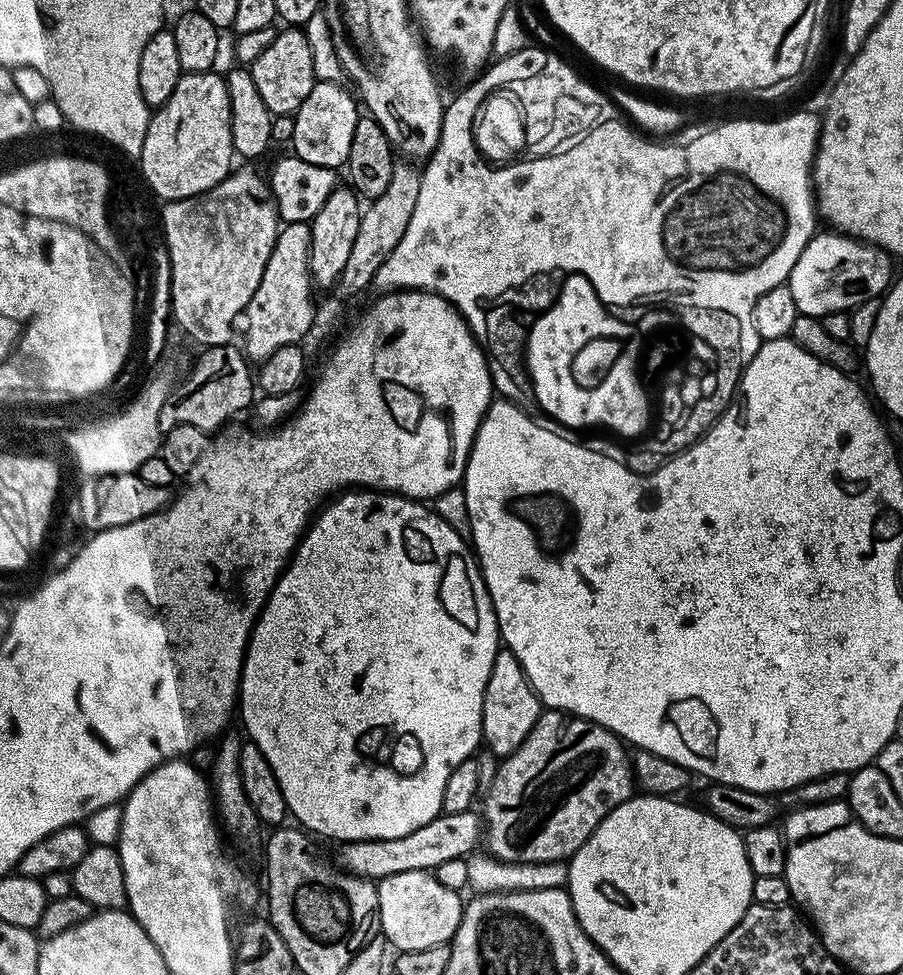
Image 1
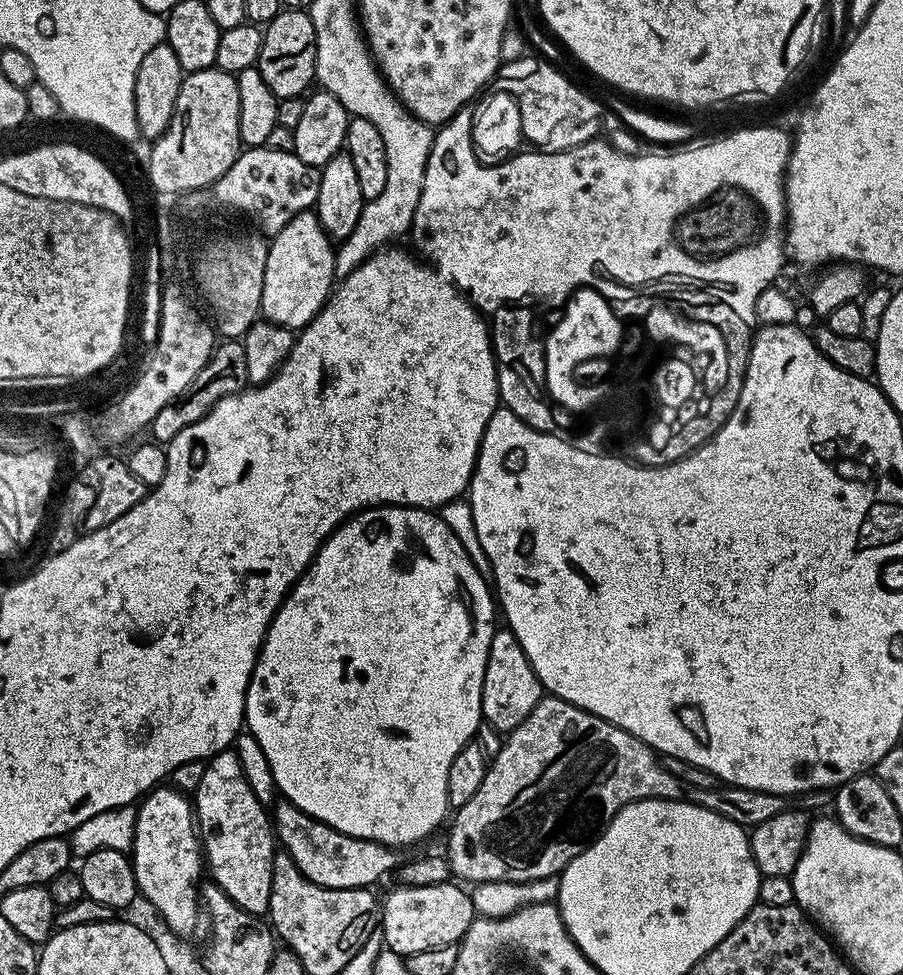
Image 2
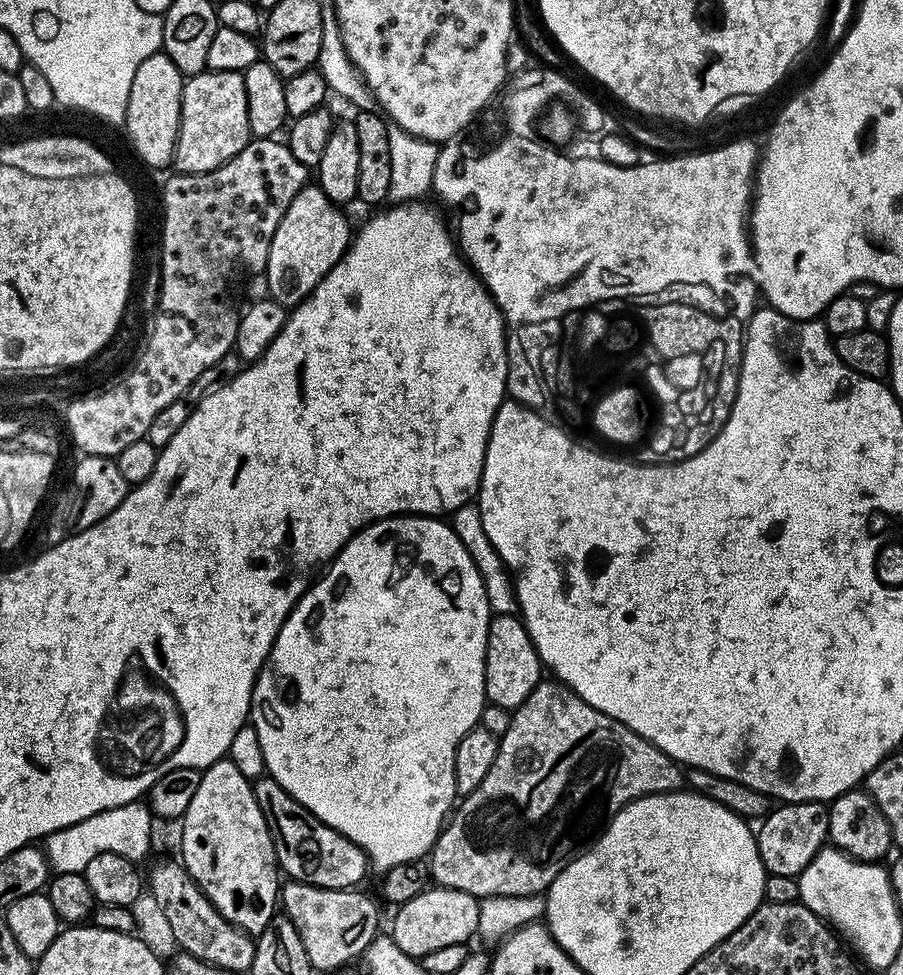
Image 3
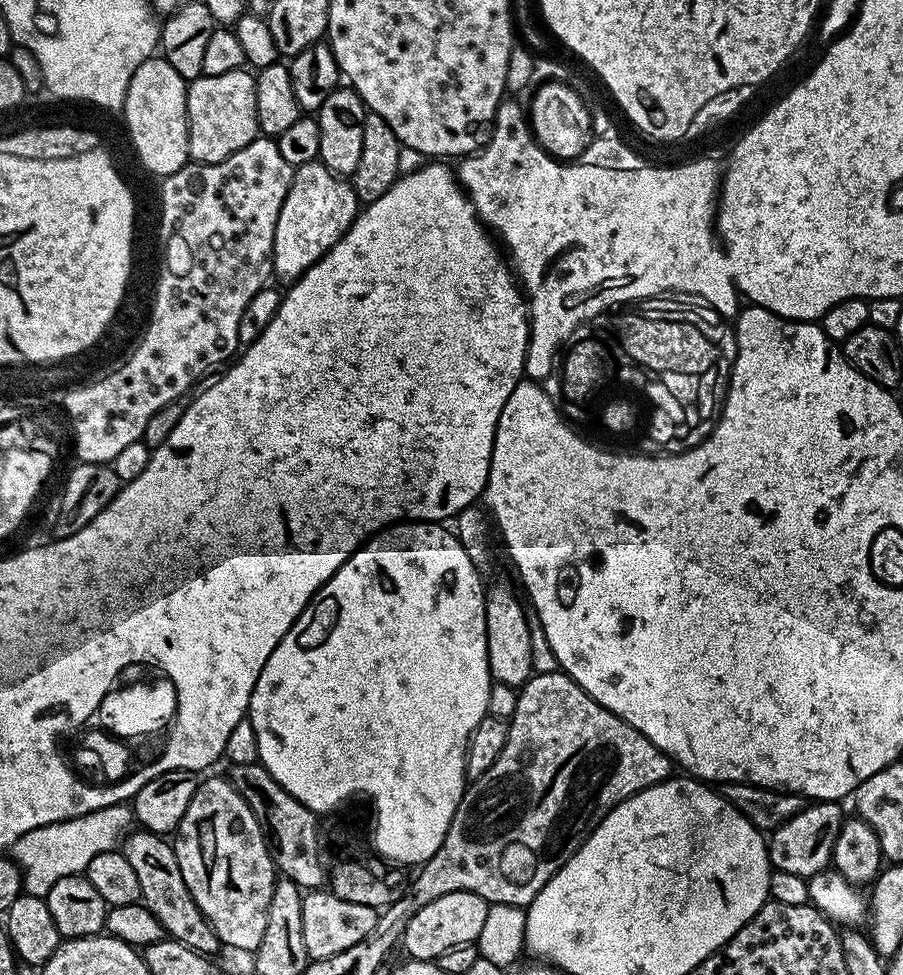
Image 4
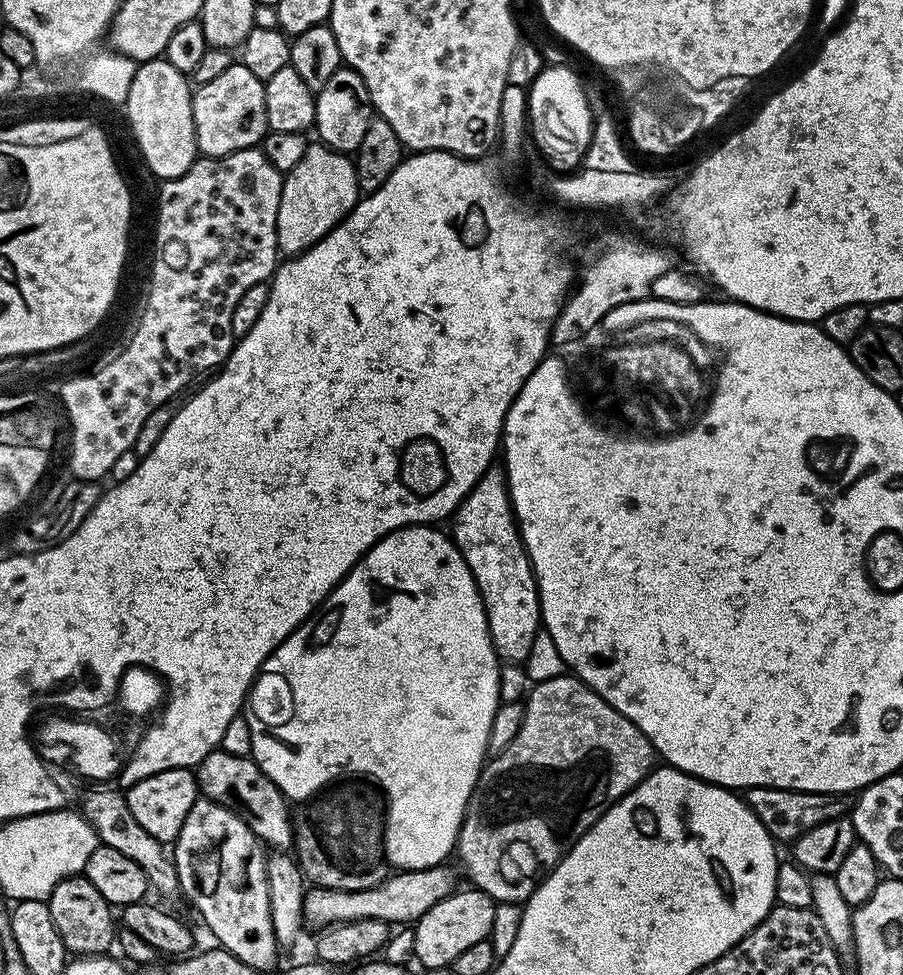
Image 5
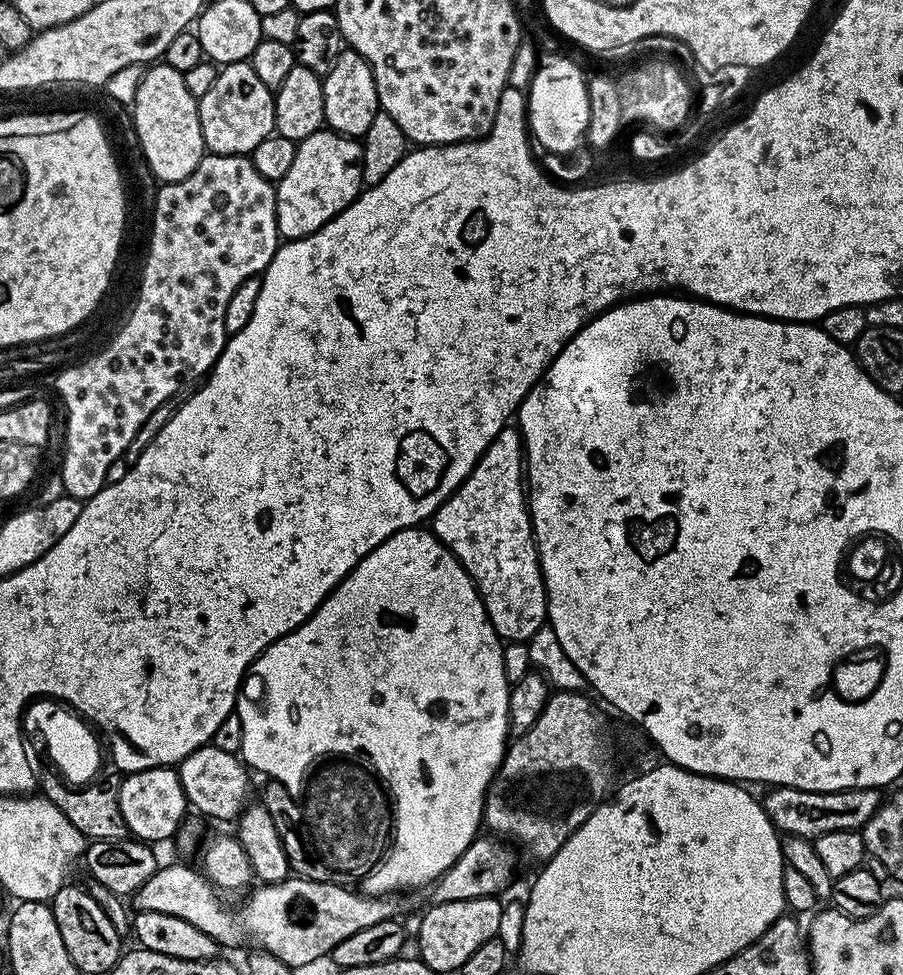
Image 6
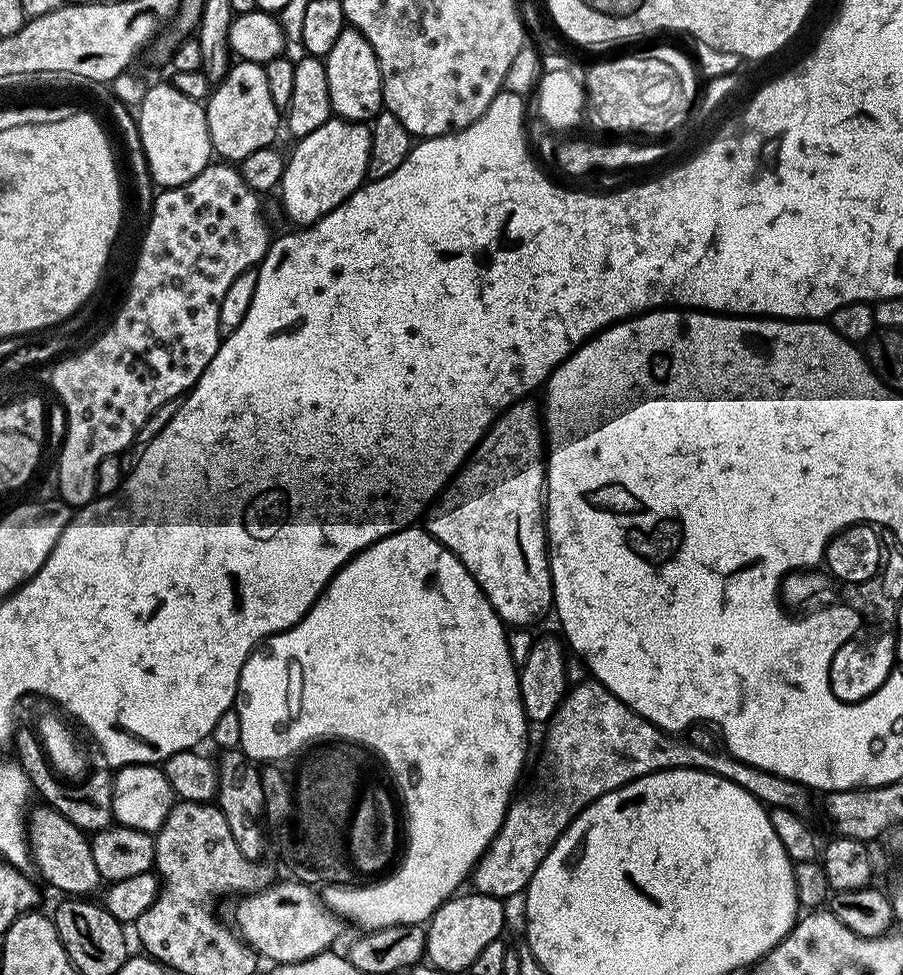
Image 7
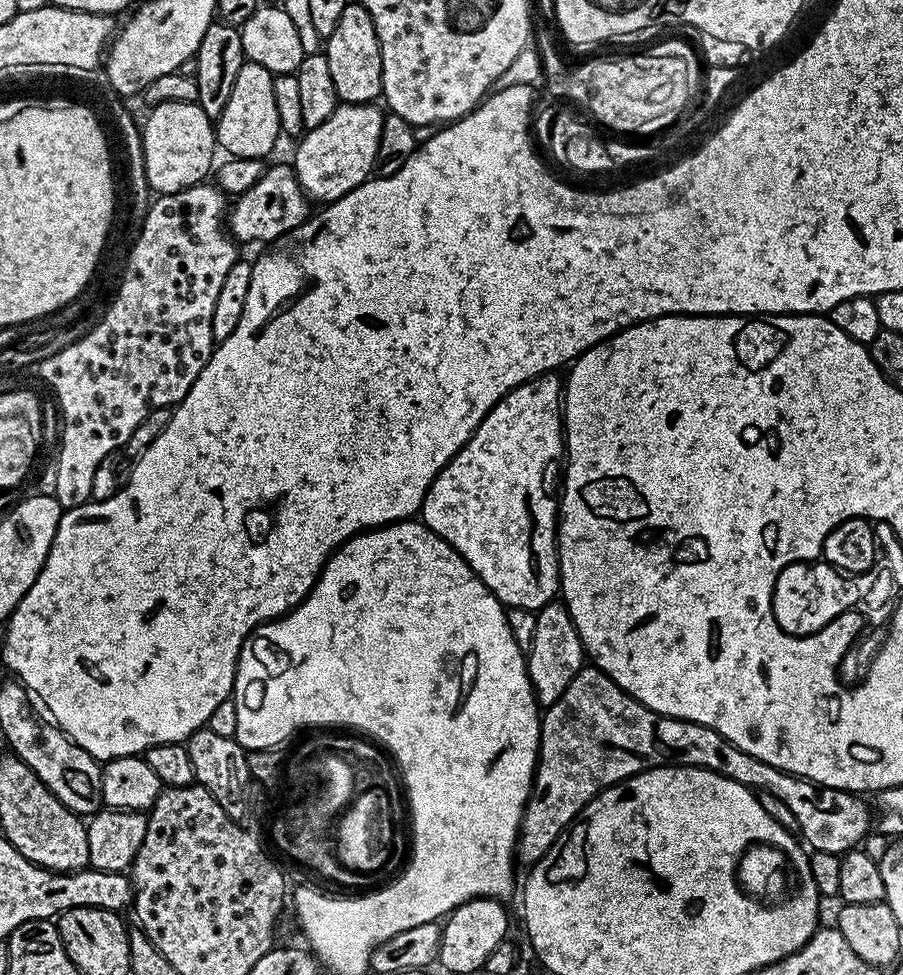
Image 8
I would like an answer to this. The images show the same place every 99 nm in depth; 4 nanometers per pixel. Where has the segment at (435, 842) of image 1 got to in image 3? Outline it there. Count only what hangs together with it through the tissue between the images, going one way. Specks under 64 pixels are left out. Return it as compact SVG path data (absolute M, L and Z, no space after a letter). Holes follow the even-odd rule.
M261 778L255 781L258 806L268 820L273 838L279 871L301 884L313 884L319 888L355 889L356 884L370 869L370 861L364 851L340 832L326 826L310 810L300 803L274 779Z

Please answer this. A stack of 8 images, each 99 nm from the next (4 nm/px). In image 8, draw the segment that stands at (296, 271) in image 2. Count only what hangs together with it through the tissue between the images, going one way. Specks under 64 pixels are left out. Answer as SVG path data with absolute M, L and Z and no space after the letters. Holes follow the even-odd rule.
M341 103L322 122L322 126L309 128L299 137L294 171L300 185L308 193L309 201L331 202L350 194L374 172L374 158L378 154L378 138L382 138L385 113L371 104Z

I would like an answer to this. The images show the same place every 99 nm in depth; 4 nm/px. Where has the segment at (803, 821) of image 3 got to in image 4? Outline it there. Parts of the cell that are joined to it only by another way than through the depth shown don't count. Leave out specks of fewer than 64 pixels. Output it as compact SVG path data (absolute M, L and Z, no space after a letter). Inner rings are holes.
M834 800L809 803L794 818L790 818L767 837L768 863L775 870L787 870L790 874L813 877L819 872L829 871L834 842L846 819L845 805Z

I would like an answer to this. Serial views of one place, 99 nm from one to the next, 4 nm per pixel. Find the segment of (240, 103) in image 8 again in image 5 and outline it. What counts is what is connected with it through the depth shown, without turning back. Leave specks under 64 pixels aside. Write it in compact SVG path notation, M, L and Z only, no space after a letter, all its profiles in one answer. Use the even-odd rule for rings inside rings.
M239 62L232 63L230 70L214 78L214 82L199 85L192 94L192 109L196 146L208 158L223 158L238 150L255 148L268 132L264 81L254 78Z

